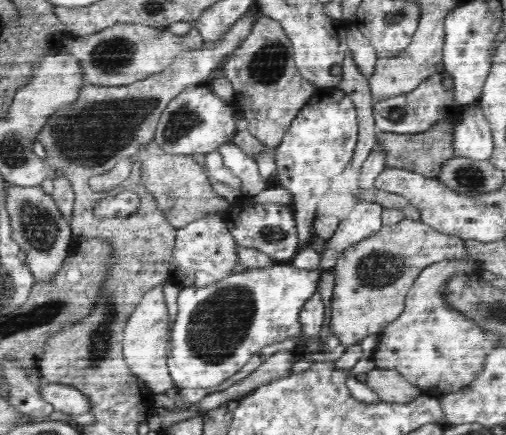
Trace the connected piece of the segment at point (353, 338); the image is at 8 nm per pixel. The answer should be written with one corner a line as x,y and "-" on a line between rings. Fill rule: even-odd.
404,218
402,221
396,222
394,225
382,226
376,233
358,241
356,245
350,245
349,249
338,253
336,258
336,265
333,266
335,273
335,286
333,288
333,294
330,299
330,323
329,331
332,335
336,336
336,339
339,339
342,347
350,348
356,347
357,343
368,337
372,333
381,333
381,331
389,324
392,323
397,317
400,317
400,314
404,311
405,301
407,298
408,290
412,287
413,282
416,281
420,271
424,269
425,266
432,265
438,261
444,260
468,260
471,258
471,255
468,254
466,250
465,240
461,237
452,234
440,233
435,229
432,229
429,225
422,223
420,220
416,221
414,218

